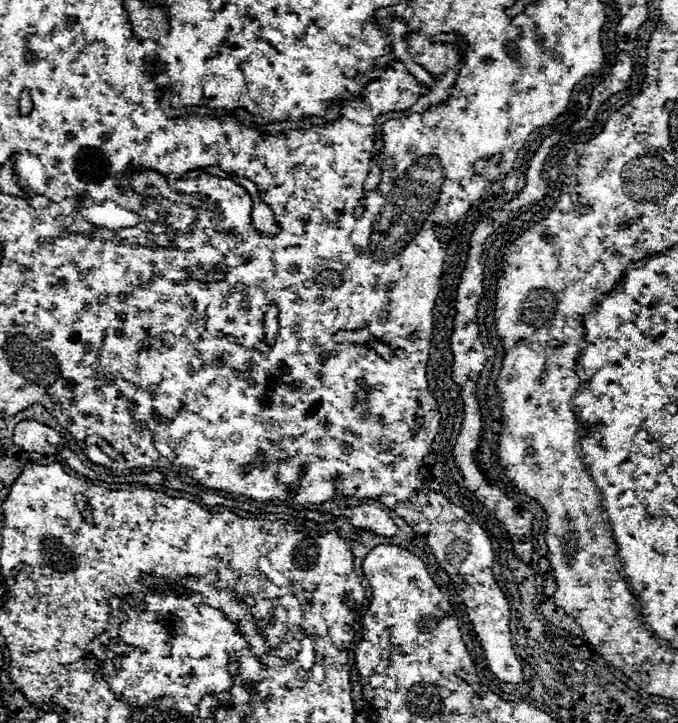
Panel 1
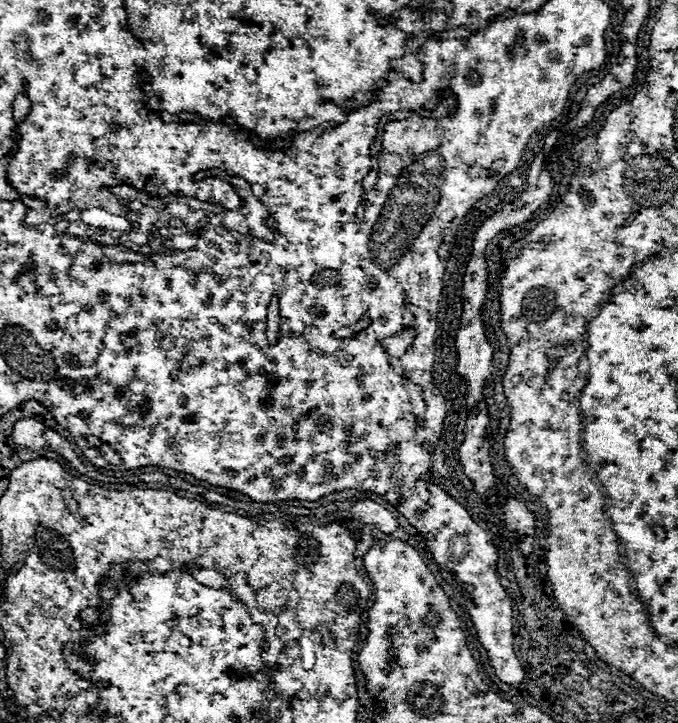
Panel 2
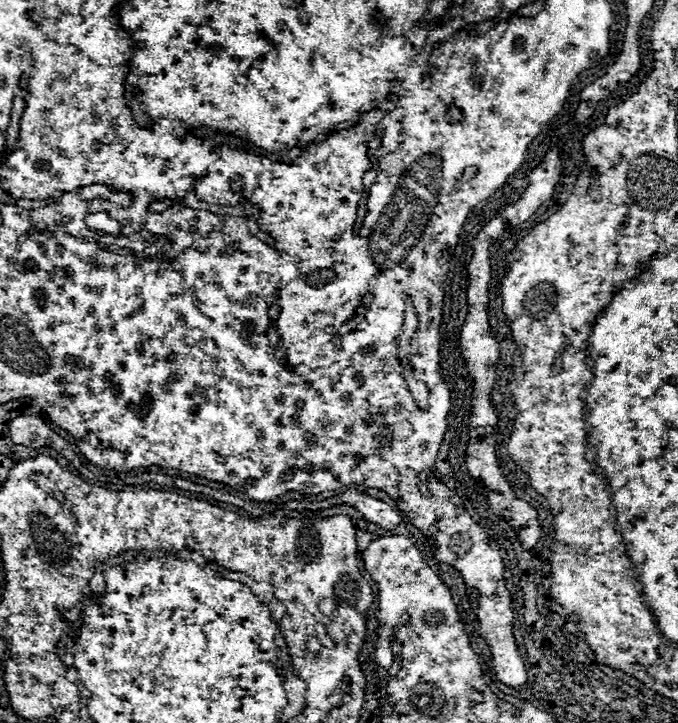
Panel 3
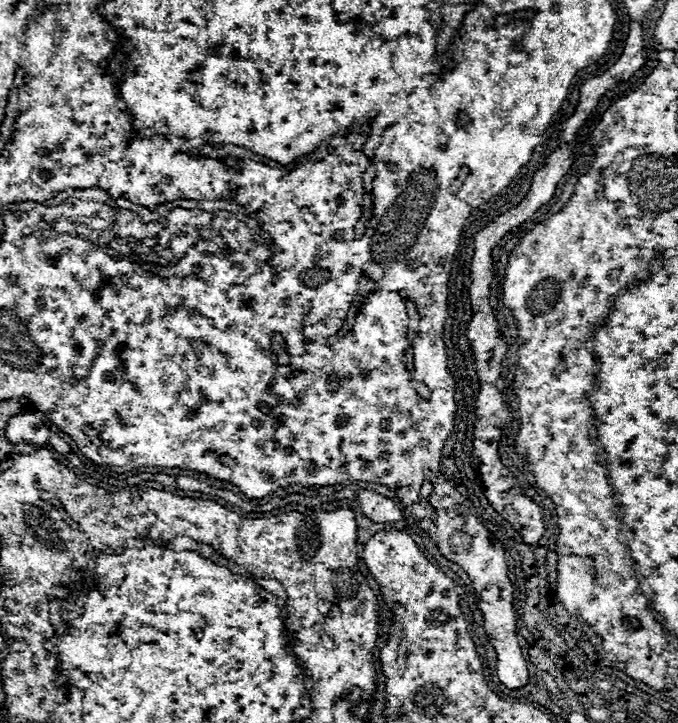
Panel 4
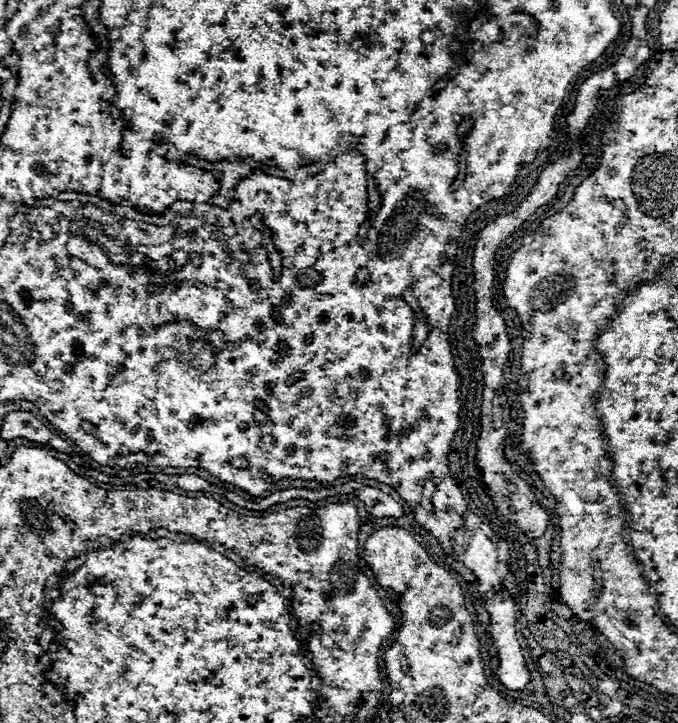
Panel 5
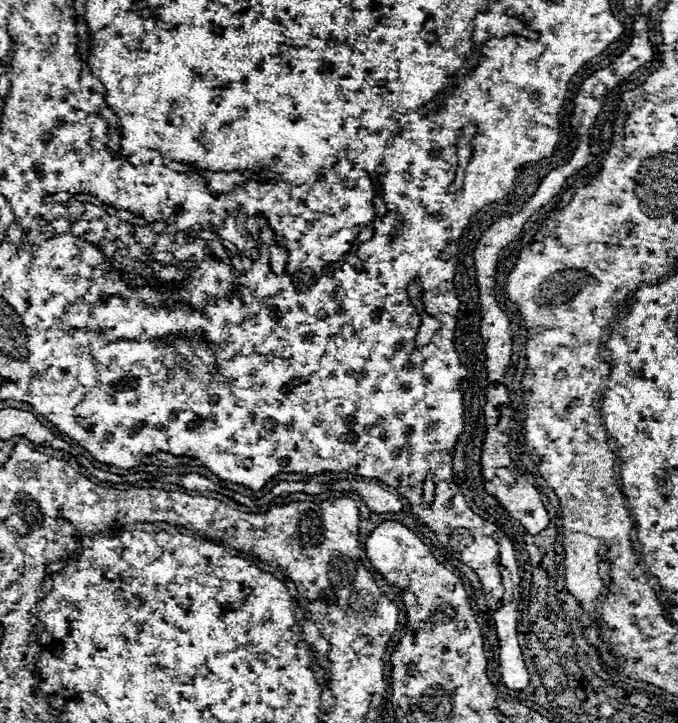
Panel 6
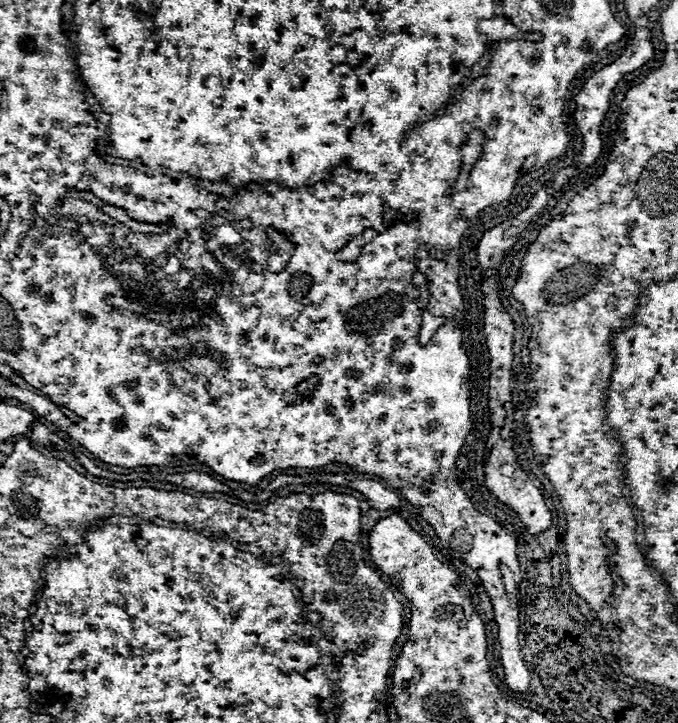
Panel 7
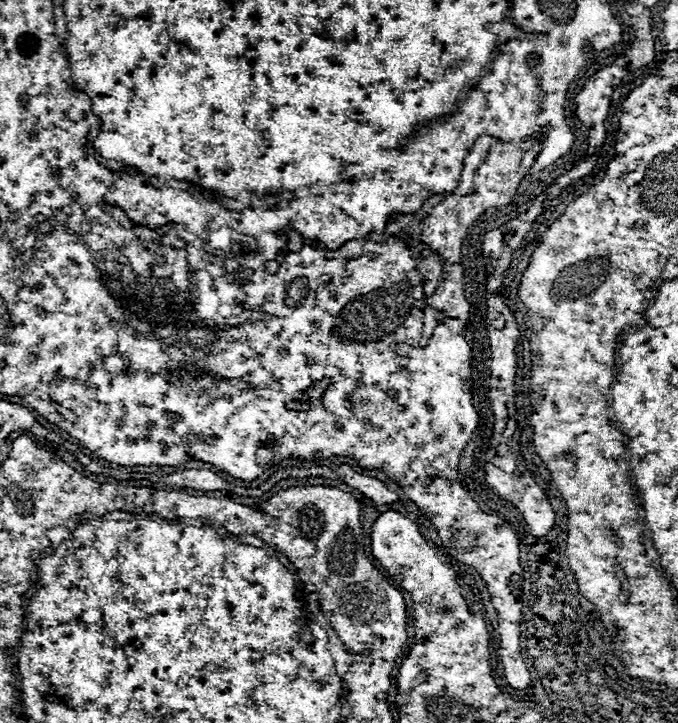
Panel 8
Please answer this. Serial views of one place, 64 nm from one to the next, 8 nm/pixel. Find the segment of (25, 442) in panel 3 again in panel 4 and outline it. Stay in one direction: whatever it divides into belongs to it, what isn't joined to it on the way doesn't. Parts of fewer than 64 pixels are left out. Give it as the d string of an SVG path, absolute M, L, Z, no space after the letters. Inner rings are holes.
M16 414L8 420L4 436L14 444L26 442L26 444L34 444L34 446L44 446L50 440L52 432L34 414Z

